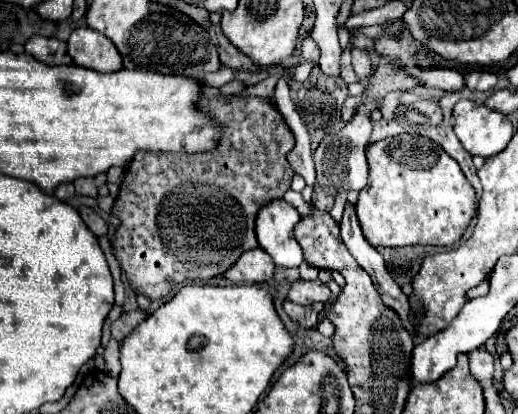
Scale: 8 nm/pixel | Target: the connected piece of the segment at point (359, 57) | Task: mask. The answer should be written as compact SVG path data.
M358 48L352 50L352 66L354 66L356 74L362 80L368 80L368 76L370 76L370 58L368 58L366 50L358 50Z

